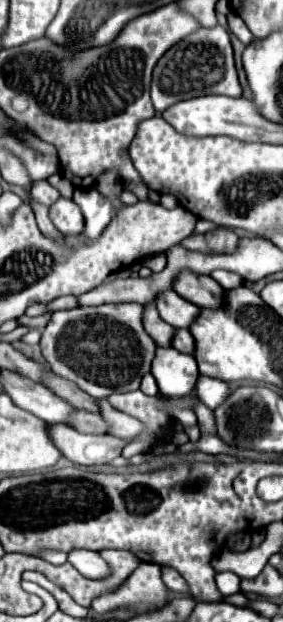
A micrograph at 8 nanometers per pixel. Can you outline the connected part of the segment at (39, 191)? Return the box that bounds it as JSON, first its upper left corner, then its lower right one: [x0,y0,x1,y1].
[31,179,61,207]

